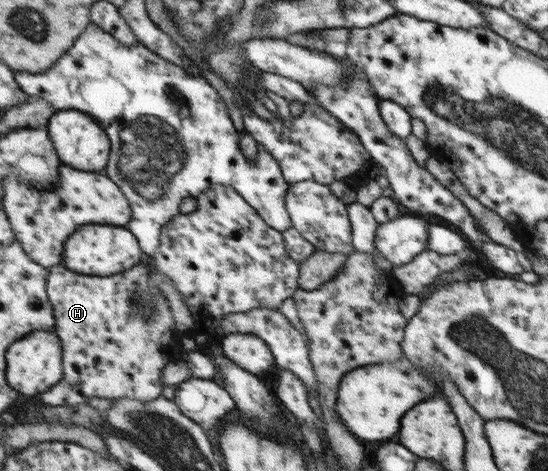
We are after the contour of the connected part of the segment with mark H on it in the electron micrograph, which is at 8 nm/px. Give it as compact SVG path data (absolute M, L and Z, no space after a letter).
M146 257L139 265L135 267L117 273L115 275L108 275L105 277L94 276L93 274L77 273L67 266L55 265L49 269L48 277L48 296L53 304L53 309L56 317L56 331L57 335L61 337L61 343L65 347L64 355L64 379L60 381L57 386L37 395L36 398L49 406L75 406L79 403L87 403L91 397L103 397L105 399L115 400L121 399L121 397L131 397L131 399L137 399L139 401L155 401L158 397L161 397L163 393L163 381L161 381L161 372L165 369L165 366L171 362L169 357L169 341L180 341L181 333L177 333L175 327L175 315L169 307L169 299L165 299L165 295L161 292L161 287L156 287L149 283L151 279L151 272L153 267L150 265L150 258Z

